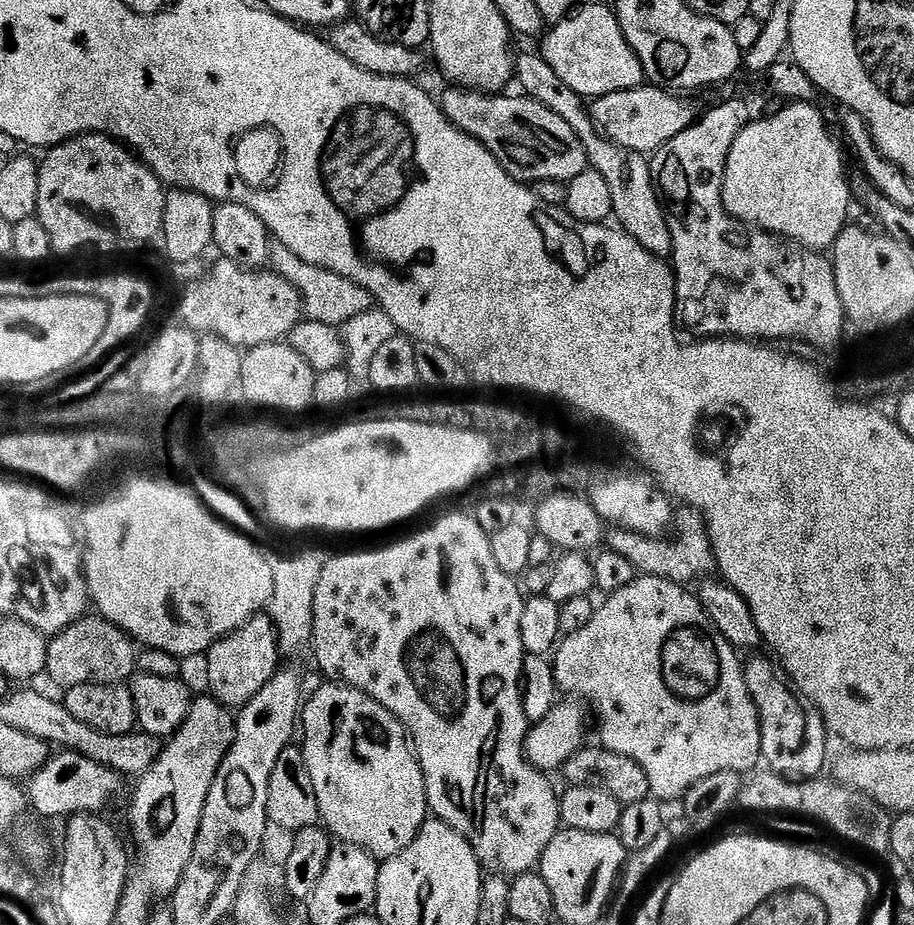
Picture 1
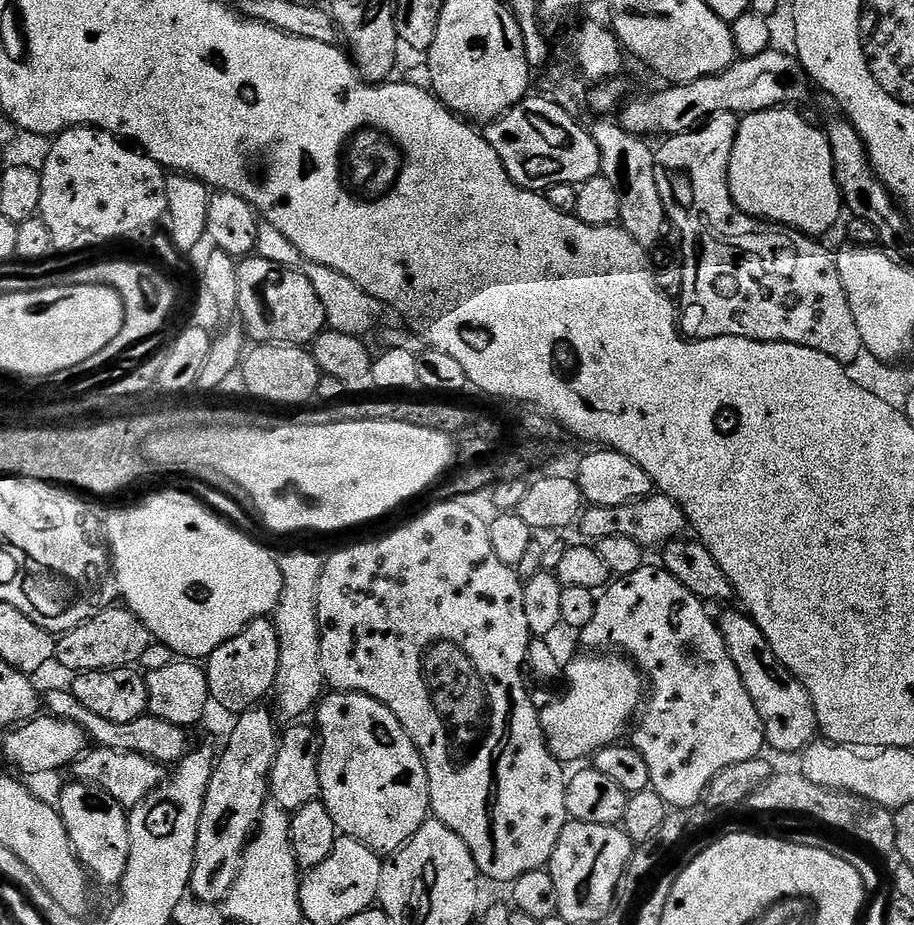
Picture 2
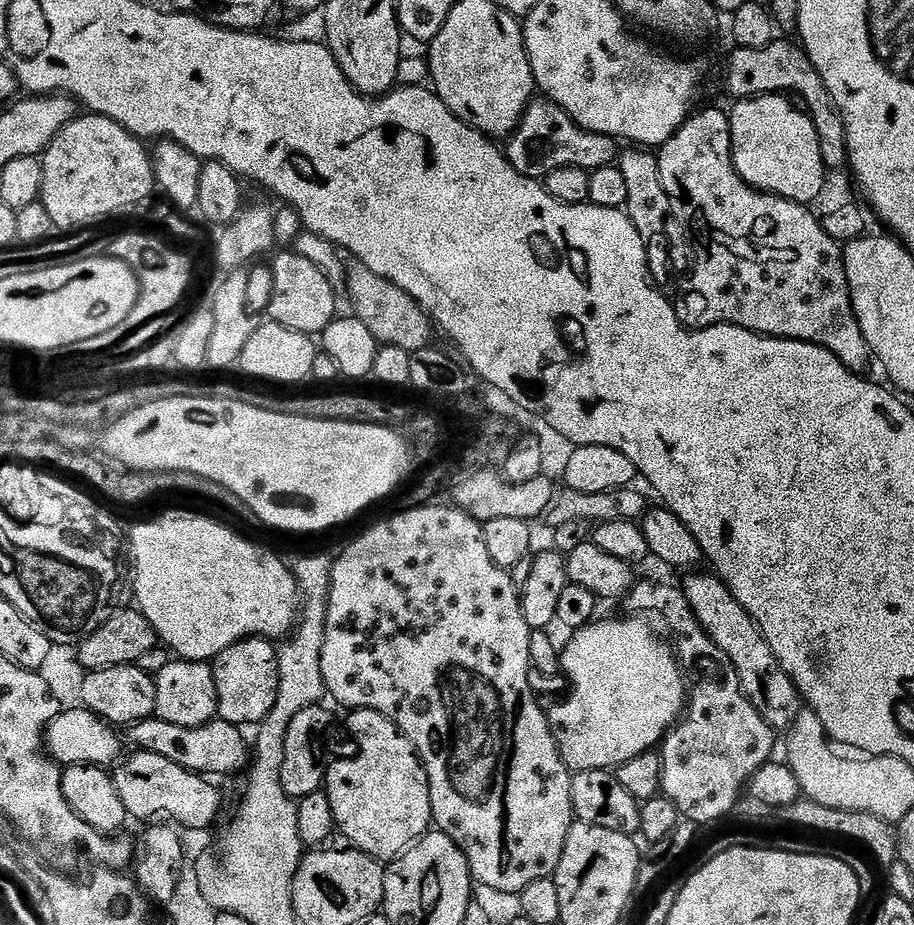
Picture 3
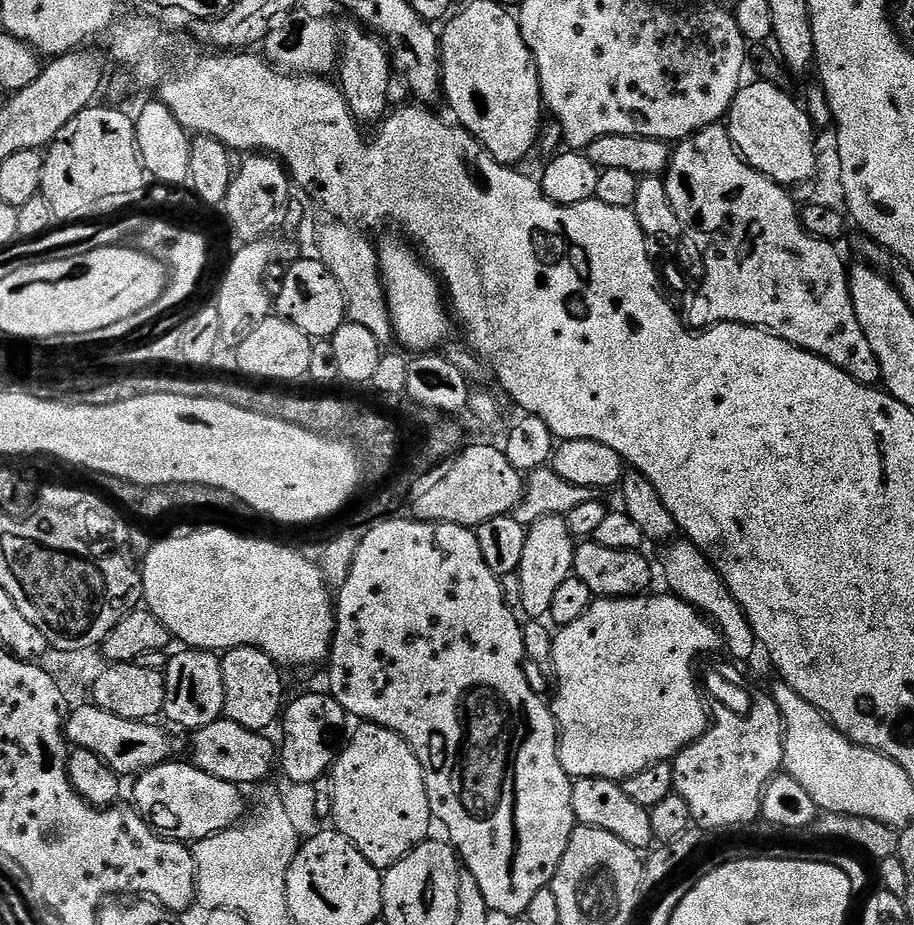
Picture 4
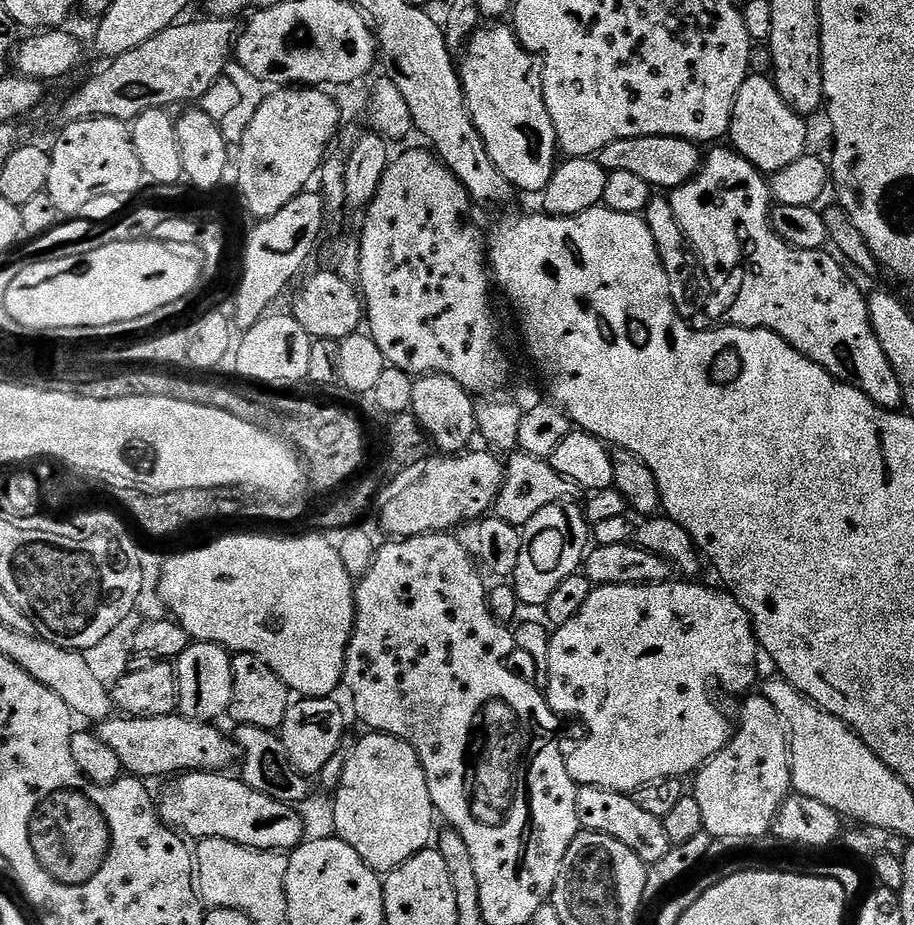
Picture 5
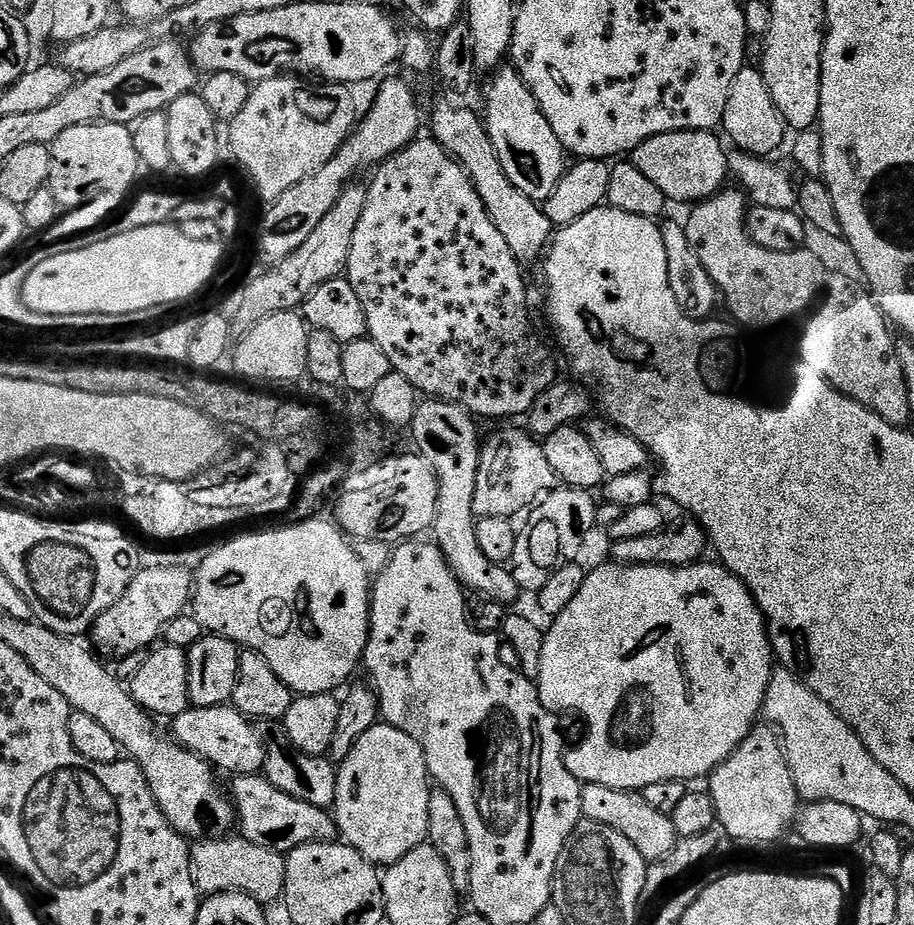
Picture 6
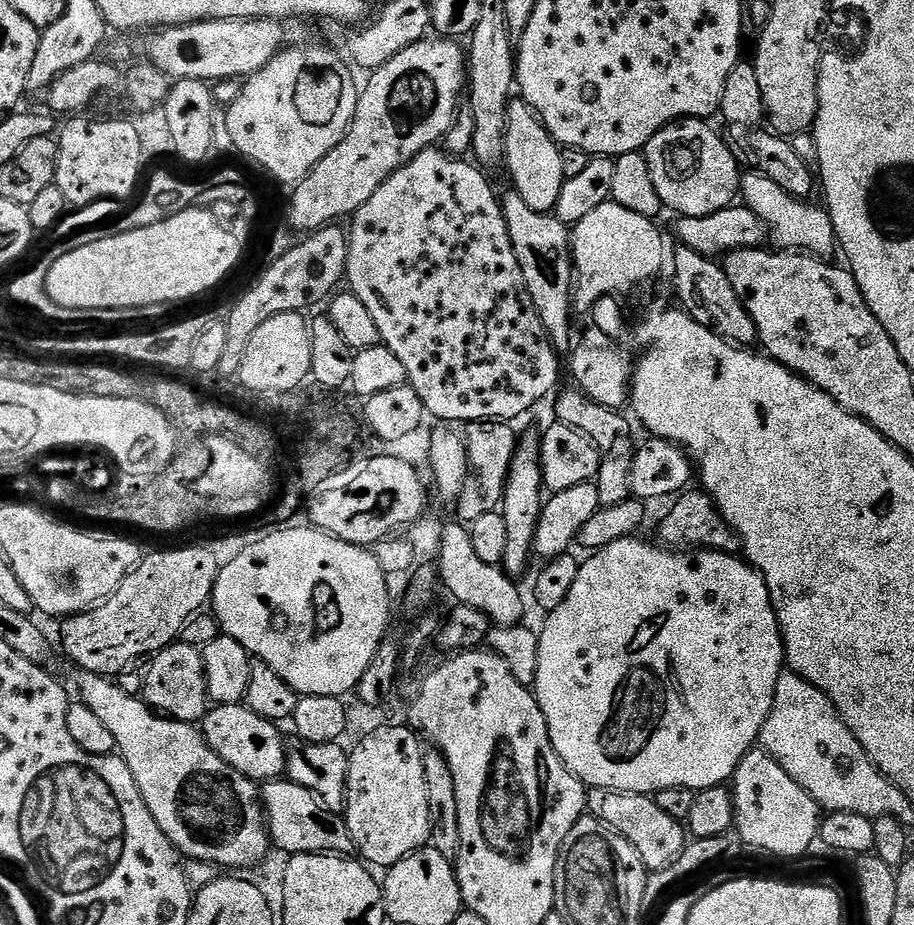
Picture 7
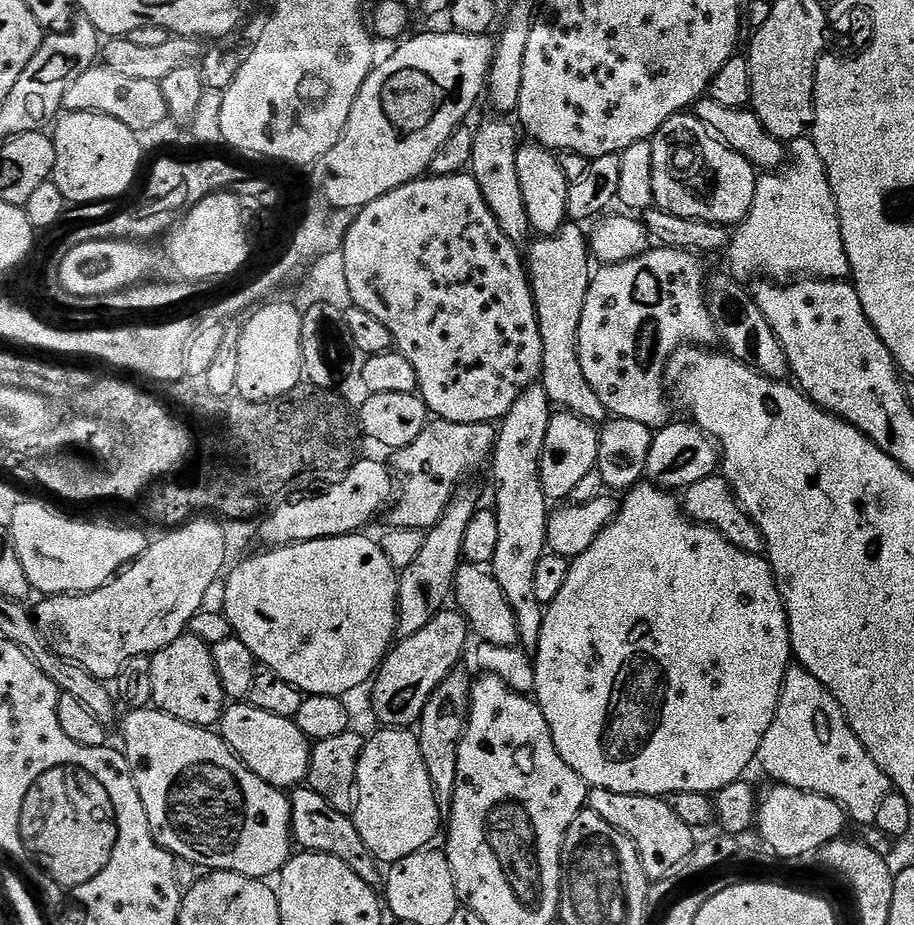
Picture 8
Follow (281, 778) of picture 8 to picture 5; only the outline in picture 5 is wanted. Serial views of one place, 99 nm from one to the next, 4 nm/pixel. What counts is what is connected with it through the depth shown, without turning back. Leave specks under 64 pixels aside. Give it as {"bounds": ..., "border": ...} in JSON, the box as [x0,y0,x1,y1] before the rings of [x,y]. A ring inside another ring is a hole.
{"bounds":[98,714,238,778],"border":[[[179,714],[163,716],[162,718],[146,718],[137,720],[135,718],[109,718],[99,725],[98,735],[102,742],[114,754],[118,756],[124,767],[124,772],[137,778],[149,778],[148,776],[168,776],[171,772],[175,774],[187,774],[189,772],[219,772],[223,773],[232,763],[238,760],[238,748],[231,739],[228,740],[216,729],[217,725],[203,720],[191,720]]]}

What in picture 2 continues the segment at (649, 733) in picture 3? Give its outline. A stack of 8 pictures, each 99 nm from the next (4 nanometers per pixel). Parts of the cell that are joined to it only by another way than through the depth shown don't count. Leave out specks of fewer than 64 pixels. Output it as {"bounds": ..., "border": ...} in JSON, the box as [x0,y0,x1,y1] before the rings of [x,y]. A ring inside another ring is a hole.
{"bounds":[539,654,646,762],"border":[[[584,654],[581,660],[567,665],[566,680],[568,676],[569,692],[561,700],[553,699],[539,709],[540,725],[552,755],[561,762],[568,760],[584,760],[595,757],[597,752],[604,748],[611,748],[624,731],[629,731],[634,717],[641,711],[642,697],[646,692],[646,684],[635,664],[616,654]]]}

